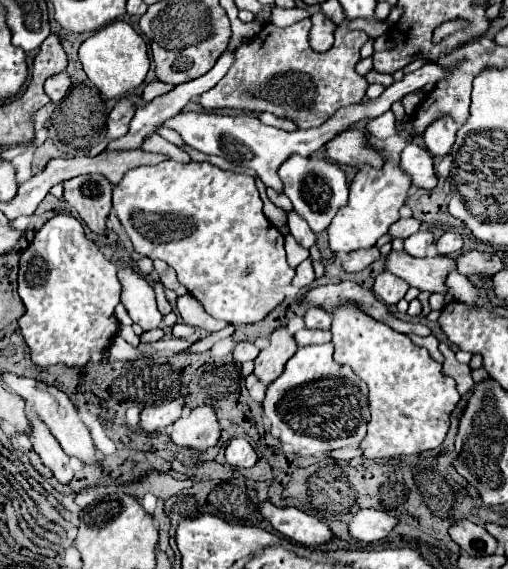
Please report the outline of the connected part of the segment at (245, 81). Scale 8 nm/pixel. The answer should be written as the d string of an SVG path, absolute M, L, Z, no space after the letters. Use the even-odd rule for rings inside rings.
M302 19L298 23L292 23L288 27L276 27L272 23L266 23L260 33L266 33L264 39L260 39L260 33L254 35L248 43L242 43L234 51L234 63L228 69L228 73L206 93L198 97L200 107L214 111L214 109L240 109L248 113L260 113L268 111L276 117L294 121L300 129L308 127L320 127L326 123L338 109L356 105L364 99L368 83L364 77L356 73L356 63L360 61L360 49L364 43L370 41L370 37L364 31L348 31L346 27L336 29L336 41L330 51L326 53L314 53L308 45L308 31L310 31L310 19Z

